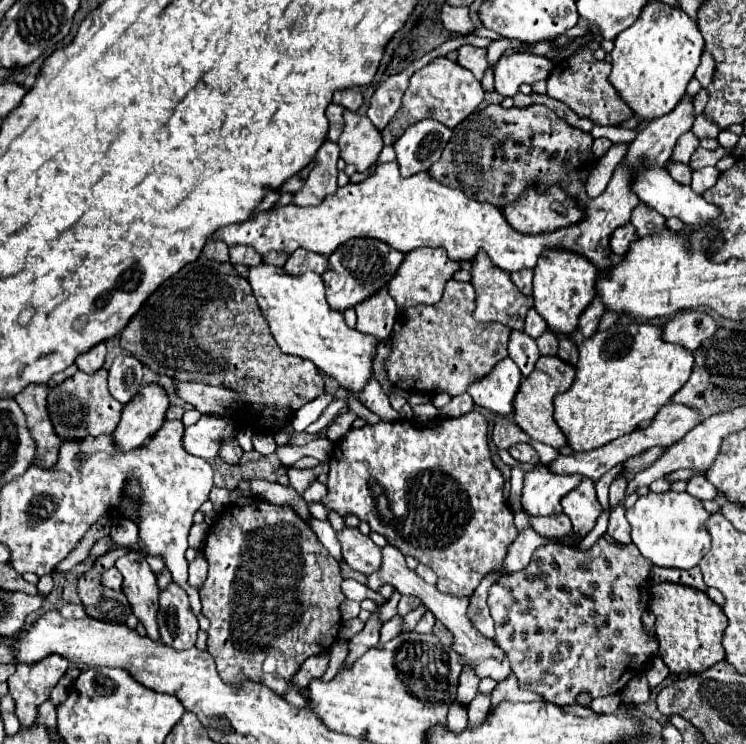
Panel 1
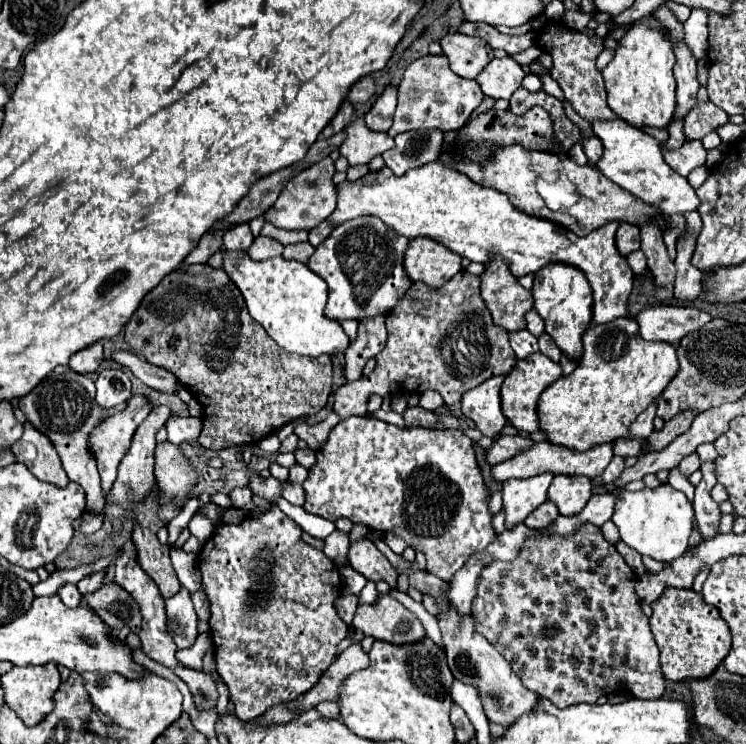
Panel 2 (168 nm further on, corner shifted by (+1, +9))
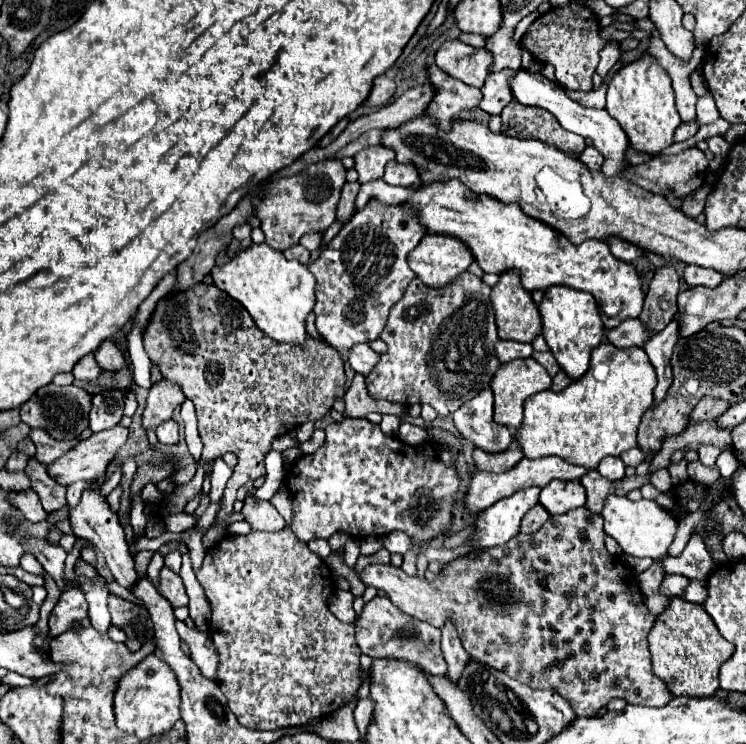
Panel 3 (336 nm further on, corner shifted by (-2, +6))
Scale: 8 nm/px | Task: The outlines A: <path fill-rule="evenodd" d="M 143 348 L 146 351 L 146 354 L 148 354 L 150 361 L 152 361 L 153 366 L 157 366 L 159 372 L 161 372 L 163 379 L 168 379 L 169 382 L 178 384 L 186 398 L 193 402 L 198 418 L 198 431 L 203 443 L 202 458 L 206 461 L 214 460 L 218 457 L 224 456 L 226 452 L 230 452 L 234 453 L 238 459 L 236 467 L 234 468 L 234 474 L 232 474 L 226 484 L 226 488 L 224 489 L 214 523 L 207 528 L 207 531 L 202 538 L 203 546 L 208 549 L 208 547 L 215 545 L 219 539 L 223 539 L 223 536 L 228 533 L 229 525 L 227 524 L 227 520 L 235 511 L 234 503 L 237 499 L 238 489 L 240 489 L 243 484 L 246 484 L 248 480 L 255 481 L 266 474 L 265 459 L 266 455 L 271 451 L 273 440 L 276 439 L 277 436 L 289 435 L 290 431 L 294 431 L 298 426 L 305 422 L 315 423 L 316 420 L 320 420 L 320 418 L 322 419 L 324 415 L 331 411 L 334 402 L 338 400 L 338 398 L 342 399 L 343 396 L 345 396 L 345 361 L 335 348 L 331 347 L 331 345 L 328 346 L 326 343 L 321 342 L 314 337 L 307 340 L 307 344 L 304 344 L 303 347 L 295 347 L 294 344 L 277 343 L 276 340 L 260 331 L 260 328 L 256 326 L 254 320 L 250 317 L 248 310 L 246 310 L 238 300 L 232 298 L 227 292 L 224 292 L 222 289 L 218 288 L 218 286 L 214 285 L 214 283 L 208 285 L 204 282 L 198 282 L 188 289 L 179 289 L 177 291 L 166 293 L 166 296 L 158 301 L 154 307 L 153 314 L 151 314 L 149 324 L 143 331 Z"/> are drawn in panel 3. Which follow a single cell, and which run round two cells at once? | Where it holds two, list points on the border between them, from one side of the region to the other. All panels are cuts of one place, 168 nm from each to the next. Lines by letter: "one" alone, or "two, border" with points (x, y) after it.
A: one

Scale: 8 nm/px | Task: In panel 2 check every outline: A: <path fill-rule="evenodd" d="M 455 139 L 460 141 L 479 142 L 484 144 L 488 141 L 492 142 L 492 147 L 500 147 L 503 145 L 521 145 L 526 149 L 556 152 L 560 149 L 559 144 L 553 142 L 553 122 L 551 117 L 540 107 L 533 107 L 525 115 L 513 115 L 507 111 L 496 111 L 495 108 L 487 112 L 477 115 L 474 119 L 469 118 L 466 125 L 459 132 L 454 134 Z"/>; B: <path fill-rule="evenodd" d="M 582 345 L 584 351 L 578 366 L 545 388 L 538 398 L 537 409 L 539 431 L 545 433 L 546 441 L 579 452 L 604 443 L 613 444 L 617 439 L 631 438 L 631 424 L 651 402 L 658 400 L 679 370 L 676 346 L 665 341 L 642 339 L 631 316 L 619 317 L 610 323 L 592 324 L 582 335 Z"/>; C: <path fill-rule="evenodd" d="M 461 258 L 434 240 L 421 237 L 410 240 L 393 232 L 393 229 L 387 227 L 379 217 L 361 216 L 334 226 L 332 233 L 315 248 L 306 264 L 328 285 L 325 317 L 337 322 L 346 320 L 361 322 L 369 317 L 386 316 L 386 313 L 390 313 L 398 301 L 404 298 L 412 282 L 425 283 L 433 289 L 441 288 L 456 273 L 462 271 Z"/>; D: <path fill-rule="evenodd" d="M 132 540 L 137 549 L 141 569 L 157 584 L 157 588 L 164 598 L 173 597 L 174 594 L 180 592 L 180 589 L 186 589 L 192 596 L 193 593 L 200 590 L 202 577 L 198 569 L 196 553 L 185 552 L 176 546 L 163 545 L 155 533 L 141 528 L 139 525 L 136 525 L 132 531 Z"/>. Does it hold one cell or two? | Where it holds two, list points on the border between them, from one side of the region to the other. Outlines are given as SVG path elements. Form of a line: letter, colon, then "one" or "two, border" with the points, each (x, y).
A: one
B: one
C: two, border (409, 239), (403, 253), (403, 267), (411, 282)
D: two, border (170, 547), (169, 558), (182, 588)

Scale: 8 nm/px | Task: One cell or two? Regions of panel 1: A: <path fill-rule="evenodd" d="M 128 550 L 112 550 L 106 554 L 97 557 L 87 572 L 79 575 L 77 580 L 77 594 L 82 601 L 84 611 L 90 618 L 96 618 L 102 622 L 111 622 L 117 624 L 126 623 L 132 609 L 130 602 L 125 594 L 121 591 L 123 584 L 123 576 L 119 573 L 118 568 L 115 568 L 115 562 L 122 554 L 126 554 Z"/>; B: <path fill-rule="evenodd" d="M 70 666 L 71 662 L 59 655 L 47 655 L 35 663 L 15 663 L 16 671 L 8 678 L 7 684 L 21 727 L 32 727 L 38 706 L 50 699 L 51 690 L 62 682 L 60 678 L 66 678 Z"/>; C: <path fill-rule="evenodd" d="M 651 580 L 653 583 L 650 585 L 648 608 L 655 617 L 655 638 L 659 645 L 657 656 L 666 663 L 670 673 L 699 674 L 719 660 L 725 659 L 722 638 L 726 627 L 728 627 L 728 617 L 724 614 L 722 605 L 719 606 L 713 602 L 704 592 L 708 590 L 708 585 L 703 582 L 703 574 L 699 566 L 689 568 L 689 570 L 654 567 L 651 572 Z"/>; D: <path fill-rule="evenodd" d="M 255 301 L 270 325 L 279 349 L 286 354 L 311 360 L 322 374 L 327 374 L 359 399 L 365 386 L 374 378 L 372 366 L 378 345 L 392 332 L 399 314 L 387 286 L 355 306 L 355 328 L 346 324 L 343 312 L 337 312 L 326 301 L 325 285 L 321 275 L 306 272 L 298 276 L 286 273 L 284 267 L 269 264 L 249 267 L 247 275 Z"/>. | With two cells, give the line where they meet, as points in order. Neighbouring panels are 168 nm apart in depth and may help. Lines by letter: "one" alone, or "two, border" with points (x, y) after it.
A: two, border (114, 567), (110, 566), (102, 571), (101, 582), (111, 589), (120, 591)
B: one
C: two, border (653, 583), (662, 580), (674, 581), (691, 585), (703, 591)
D: two, border (354, 329), (364, 333), (371, 333), (380, 341)

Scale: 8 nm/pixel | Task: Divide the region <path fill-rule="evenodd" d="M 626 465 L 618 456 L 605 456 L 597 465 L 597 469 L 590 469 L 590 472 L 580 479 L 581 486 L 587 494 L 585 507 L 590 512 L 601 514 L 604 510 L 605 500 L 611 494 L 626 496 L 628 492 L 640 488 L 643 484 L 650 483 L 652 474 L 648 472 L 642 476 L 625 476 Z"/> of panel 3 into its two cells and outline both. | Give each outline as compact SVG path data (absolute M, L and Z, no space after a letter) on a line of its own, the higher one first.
M605 456L597 465L597 472L607 480L621 480L625 475L626 465L618 456Z
M590 469L590 472L582 476L579 482L581 486L584 486L587 494L585 507L590 512L601 514L608 496L611 494L626 496L628 492L640 488L643 484L650 483L651 478L652 474L648 472L642 476L637 473L634 476L624 476L621 480L610 481L601 476L597 469Z

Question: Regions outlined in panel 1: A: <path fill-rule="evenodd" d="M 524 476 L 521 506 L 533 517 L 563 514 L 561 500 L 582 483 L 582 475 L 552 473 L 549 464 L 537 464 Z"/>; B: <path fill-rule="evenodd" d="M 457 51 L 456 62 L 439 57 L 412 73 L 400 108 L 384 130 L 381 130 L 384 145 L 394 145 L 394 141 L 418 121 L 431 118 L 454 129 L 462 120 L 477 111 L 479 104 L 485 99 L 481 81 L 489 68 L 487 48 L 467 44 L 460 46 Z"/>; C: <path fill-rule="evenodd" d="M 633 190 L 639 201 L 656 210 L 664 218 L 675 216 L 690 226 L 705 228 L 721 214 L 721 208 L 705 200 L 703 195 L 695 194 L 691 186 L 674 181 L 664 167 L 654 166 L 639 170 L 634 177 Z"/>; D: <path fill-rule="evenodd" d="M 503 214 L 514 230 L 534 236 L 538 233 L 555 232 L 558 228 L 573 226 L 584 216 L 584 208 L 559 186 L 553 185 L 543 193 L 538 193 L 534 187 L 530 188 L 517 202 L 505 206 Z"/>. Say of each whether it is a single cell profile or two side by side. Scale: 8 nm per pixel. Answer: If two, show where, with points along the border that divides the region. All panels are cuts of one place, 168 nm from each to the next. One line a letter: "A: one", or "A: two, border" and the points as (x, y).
A: one
B: two, border (457, 60), (460, 65), (467, 68), (480, 81)
C: one
D: one

